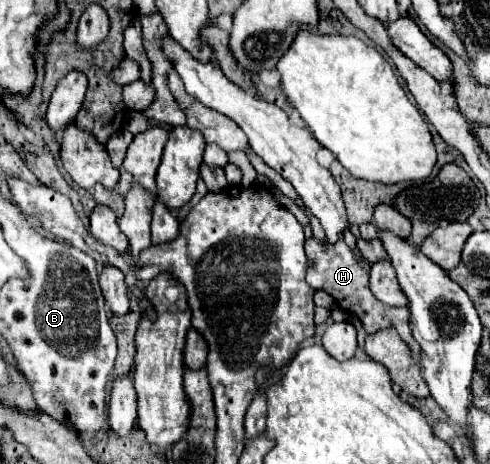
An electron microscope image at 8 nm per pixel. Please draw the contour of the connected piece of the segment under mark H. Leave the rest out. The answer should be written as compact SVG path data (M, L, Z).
M308 238L306 244L304 244L304 250L306 250L308 262L312 264L312 266L308 266L308 272L306 272L306 282L312 288L330 294L342 306L344 312L348 312L352 316L358 316L366 334L374 334L374 332L384 330L384 328L396 328L400 338L408 344L414 362L420 360L420 346L414 342L414 338L410 334L410 328L408 328L408 310L406 308L396 308L396 306L386 306L372 294L372 290L368 286L370 262L356 258L352 248L346 246L344 240L338 240L336 244L330 244L328 240L322 242L322 240L316 240L316 238Z

